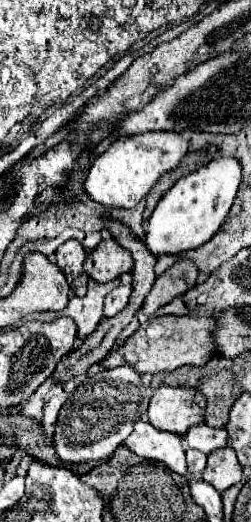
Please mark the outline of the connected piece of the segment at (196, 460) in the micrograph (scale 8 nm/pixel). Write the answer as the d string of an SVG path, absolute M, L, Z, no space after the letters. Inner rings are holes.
M187 449L187 467L189 467L189 473L199 477L201 471L205 469L205 463L207 463L207 455L205 453L195 451L195 449Z

